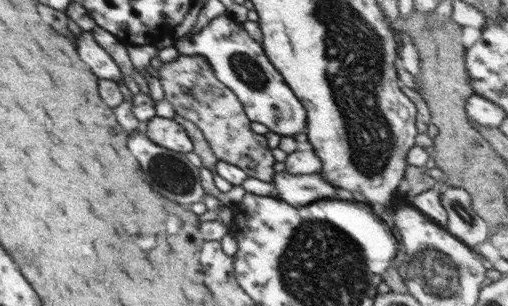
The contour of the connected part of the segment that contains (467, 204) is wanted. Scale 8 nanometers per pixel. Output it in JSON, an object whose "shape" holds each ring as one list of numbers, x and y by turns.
{"shape":[[441,187,441,191,441,206,448,215,445,229,471,249,489,241,491,229,473,211,473,200,467,191,457,187]]}

